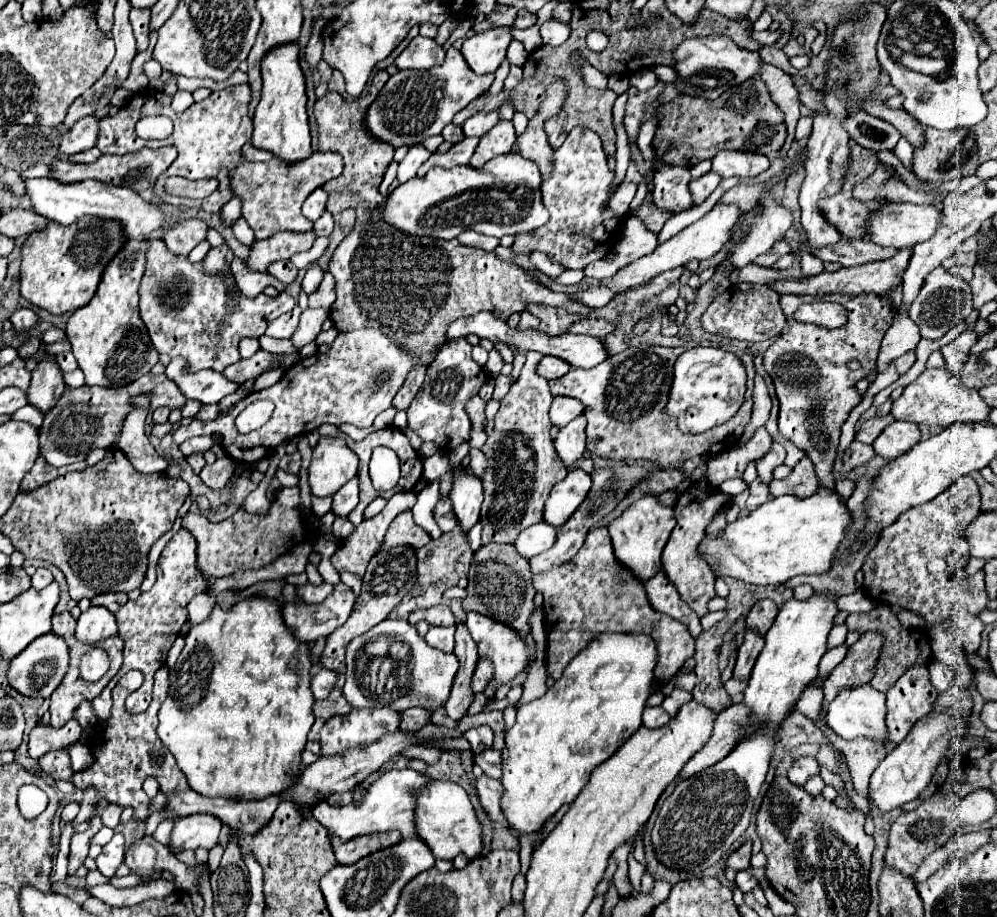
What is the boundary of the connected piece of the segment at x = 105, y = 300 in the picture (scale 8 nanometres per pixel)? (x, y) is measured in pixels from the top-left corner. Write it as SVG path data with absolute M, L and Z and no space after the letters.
M127 240L123 250L115 254L115 258L105 266L99 288L91 302L87 306L81 306L77 312L71 314L67 322L67 338L73 348L73 356L79 362L79 368L85 372L87 384L99 384L99 386L121 386L137 380L139 376L151 372L151 368L157 364L159 354L153 350L153 342L145 330L145 324L141 322L139 316L139 284L145 272L145 262L147 262L147 252L149 252L149 240Z

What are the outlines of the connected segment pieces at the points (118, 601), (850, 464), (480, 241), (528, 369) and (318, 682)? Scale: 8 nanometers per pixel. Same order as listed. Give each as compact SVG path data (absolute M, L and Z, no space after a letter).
M109 592L109 594L97 594L95 598L91 598L93 606L105 606L111 612L117 612L123 604L127 602L127 594L125 592Z
M851 442L851 446L847 448L845 452L845 464L843 464L843 472L859 466L859 464L865 464L867 460L871 460L875 456L875 450L871 444L863 444L863 442Z
M465 230L457 236L457 240L461 244L469 244L469 246L475 246L475 248L483 248L483 250L495 250L499 246L499 240L497 238L491 238L491 236L485 236L485 234L479 234L479 232L473 232L473 230Z
M527 352L525 356L527 360L521 368L521 376L501 400L501 408L495 414L493 432L481 448L489 460L485 476L481 478L485 488L485 500L481 508L483 544L513 544L521 530L541 522L545 500L549 498L553 486L567 476L563 462L557 458L553 438L549 436L549 406L553 396L547 380L537 376L535 370L543 354Z
M323 668L319 674L315 674L311 678L311 692L313 692L315 700L325 700L331 694L335 684L337 684L337 672L335 670Z

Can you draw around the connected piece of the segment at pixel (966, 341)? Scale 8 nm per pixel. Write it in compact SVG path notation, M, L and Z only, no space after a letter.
M971 330L971 332L959 334L953 342L949 342L947 346L941 348L941 352L943 352L943 356L945 356L945 362L947 362L947 368L949 368L955 376L959 376L961 368L965 366L965 362L967 362L967 358L969 358L969 348L971 348L977 340L979 340L977 332Z

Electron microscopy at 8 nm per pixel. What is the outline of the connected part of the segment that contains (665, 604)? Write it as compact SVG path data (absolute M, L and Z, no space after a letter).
M659 570L655 574L655 578L649 578L649 582L645 584L647 588L647 596L649 596L649 602L655 610L663 612L663 614L669 614L671 618L683 622L691 636L699 636L701 632L701 622L697 618L697 614L693 614L693 610L689 610L689 606L685 604L685 600L677 594L677 588L665 578L665 572Z

